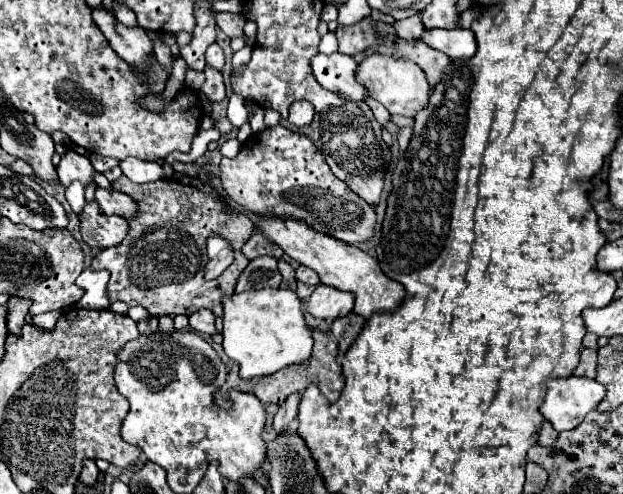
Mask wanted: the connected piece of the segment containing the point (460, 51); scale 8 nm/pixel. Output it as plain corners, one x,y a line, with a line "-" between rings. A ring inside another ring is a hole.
432,28
432,30
424,30
420,40
426,42
430,48
444,52
452,60
468,60
476,54
476,38
472,30

